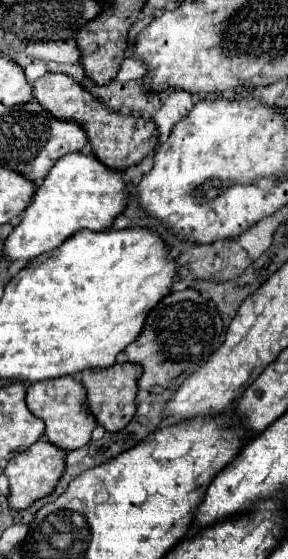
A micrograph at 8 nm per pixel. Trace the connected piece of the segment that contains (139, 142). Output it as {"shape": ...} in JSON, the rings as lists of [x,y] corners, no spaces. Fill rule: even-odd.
{"shape":[[[45,74],[33,84],[33,94],[43,108],[47,108],[59,120],[75,120],[79,122],[93,146],[93,154],[109,168],[127,170],[129,166],[141,162],[149,152],[155,150],[159,134],[153,120],[145,120],[141,116],[123,116],[119,112],[111,112],[97,98],[89,96],[89,92],[79,86],[71,76],[65,74]]]}

